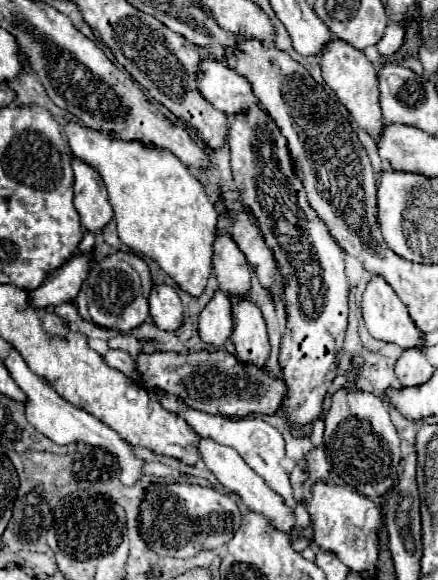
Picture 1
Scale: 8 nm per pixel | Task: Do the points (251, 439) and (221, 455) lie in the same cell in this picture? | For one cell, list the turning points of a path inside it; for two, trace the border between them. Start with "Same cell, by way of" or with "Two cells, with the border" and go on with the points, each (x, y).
Two cells, with the border (203, 438), (209, 438), (218, 444), (223, 444), (236, 450), (242, 457), (242, 460), (275, 489)

